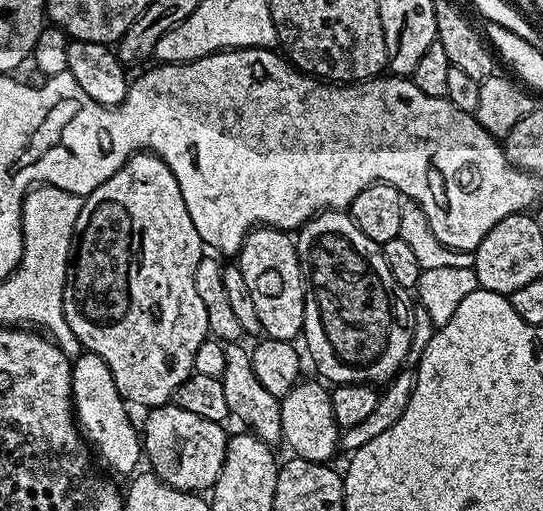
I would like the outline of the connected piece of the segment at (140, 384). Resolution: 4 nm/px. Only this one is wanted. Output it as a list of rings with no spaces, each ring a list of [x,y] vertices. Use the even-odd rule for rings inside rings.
[[[132,154],[105,184],[83,198],[67,261],[65,320],[84,351],[101,356],[109,364],[117,392],[128,403],[136,402],[142,408],[166,406],[179,385],[193,373],[197,350],[209,337],[205,304],[197,296],[195,283],[195,269],[204,256],[203,241],[193,228],[177,176],[156,154]]]

